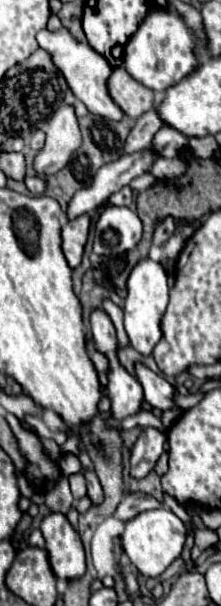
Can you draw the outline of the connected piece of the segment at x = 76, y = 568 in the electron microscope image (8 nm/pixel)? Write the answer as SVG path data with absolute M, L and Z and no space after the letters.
M49 512L41 522L49 562L57 578L81 578L85 574L85 550L79 532L71 526L65 514Z

